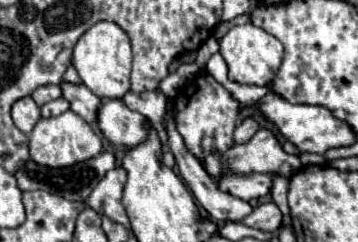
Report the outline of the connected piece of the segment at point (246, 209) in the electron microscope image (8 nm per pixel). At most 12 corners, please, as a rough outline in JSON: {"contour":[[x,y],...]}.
{"contour":[[171,110],[169,148],[199,204],[217,222],[241,222],[251,206],[217,188],[187,152]]}

